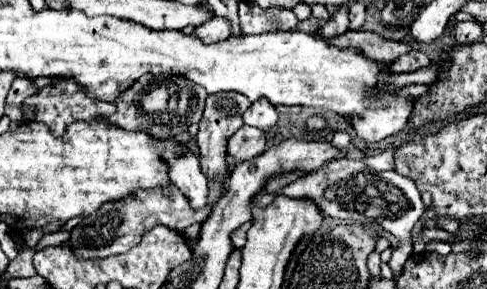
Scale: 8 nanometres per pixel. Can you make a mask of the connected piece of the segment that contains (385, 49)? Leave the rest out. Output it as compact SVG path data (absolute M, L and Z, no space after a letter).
M347 31L341 37L335 37L327 41L329 45L339 45L339 47L355 47L367 53L375 61L391 63L403 53L411 51L411 45L405 41L393 41L385 39L379 33L369 33L369 31Z

